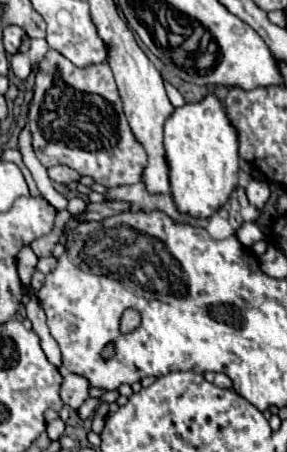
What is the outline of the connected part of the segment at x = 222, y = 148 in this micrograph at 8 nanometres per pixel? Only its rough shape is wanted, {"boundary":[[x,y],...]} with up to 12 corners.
{"boundary":[[216,96],[164,128],[178,212],[210,218],[238,186],[238,134]]}

